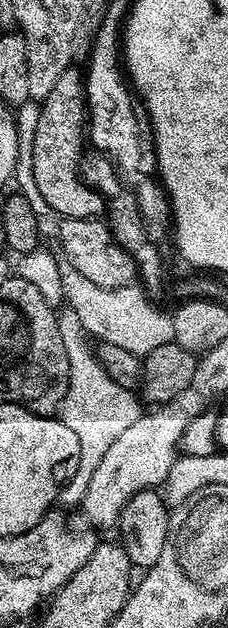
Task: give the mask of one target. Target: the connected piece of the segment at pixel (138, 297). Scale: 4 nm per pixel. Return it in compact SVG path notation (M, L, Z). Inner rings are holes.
M63 255L58 256L58 269L65 303L80 318L87 337L94 339L95 336L95 341L132 350L132 354L140 358L149 356L156 346L174 343L173 315L150 304L151 297L145 288L129 284L116 290L104 290L104 286L88 282L88 278L84 278L84 274L80 274L80 270L76 270L76 266Z

